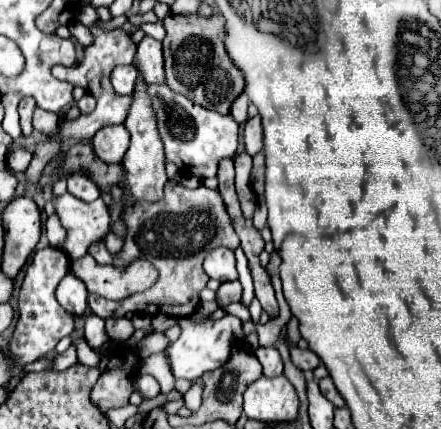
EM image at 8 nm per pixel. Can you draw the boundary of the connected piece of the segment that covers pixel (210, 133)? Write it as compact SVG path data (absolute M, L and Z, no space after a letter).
M150 84L146 92L158 120L158 132L166 148L166 160L174 162L180 170L196 178L216 176L218 162L226 156L232 158L238 146L238 124L234 118L230 114L222 116L218 112L206 110L186 96L170 90L166 84Z

